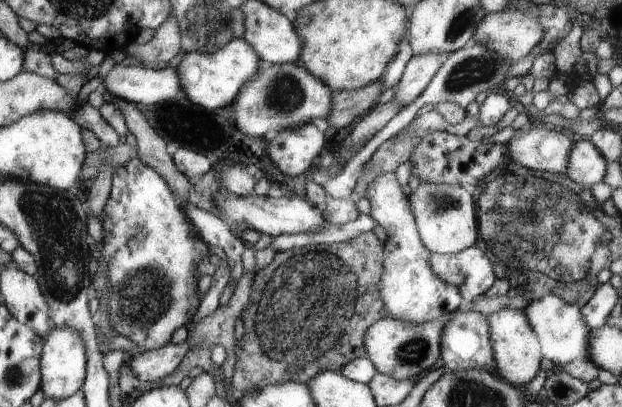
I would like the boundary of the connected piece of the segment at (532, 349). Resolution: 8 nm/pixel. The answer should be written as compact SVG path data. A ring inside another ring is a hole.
M505 308L488 315L491 342L494 343L496 369L494 372L517 388L530 384L540 371L541 346L539 335L535 333L524 310Z

